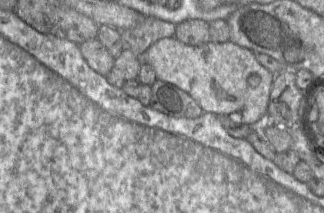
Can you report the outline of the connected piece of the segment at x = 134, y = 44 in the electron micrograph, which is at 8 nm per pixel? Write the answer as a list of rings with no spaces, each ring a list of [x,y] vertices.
[[[145,16],[135,27],[120,31],[123,49],[143,56],[147,49],[158,40],[174,37],[176,25],[153,16]]]

